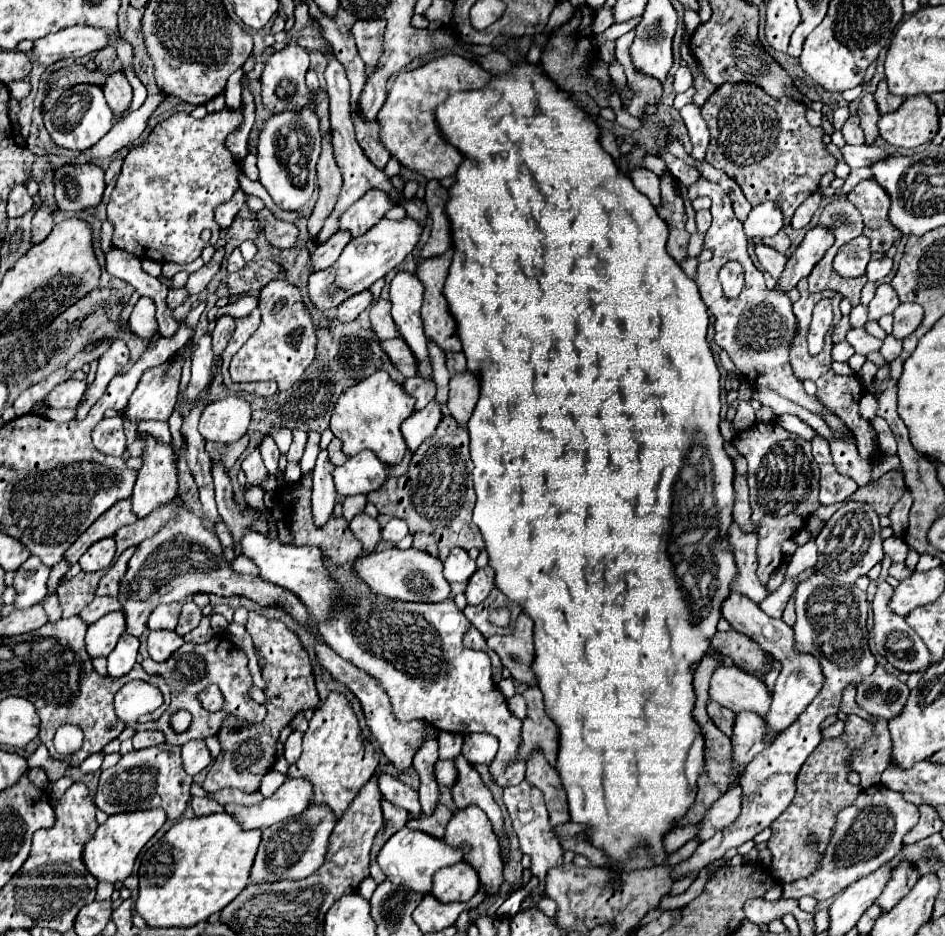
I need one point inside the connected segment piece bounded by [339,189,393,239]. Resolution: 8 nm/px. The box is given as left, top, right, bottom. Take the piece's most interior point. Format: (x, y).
(363, 214)

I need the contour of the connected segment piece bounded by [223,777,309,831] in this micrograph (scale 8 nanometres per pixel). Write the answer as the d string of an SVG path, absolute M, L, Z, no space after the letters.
M287 777L279 791L269 799L263 799L259 805L245 807L227 803L223 807L241 825L241 829L251 831L267 829L279 821L285 821L287 817L295 817L307 809L305 801L309 801L309 781L293 781Z

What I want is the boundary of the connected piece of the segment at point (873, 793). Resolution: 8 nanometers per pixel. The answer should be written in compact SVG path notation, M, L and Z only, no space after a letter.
M873 785L861 789L859 797L841 813L837 813L833 835L825 849L825 855L821 857L819 869L805 879L785 883L783 897L799 899L803 895L811 895L815 899L829 899L841 893L851 883L859 881L861 877L873 873L875 869L891 861L903 845L905 833L909 833L917 825L917 819L919 819L919 809L907 803L901 797L901 793L885 789L885 785Z

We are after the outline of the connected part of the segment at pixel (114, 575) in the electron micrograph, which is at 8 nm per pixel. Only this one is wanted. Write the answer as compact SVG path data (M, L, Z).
M135 547L133 549L127 549L125 553L119 555L119 559L113 563L113 567L101 577L99 581L99 587L95 591L95 595L109 595L109 597L117 597L117 585L121 581L121 577L125 575L125 565L129 563L129 557L133 555Z

